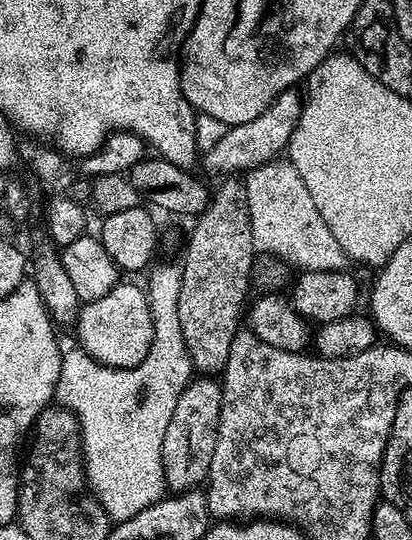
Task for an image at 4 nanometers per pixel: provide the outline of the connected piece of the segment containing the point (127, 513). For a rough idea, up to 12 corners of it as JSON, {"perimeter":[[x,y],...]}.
{"perimeter":[[181,269],[148,273],[147,358],[60,357],[85,483],[113,522],[166,495],[167,422],[195,372]]}

